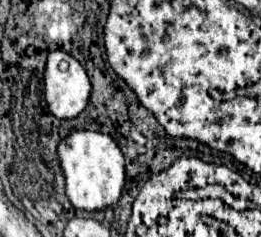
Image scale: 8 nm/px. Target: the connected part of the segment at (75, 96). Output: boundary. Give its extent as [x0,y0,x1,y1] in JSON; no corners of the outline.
[45,51,91,119]

